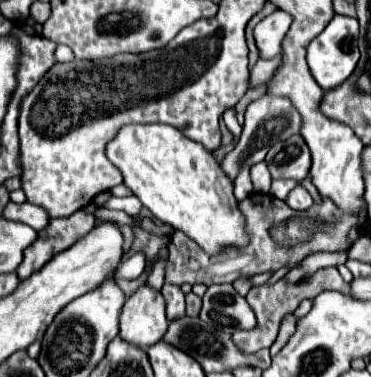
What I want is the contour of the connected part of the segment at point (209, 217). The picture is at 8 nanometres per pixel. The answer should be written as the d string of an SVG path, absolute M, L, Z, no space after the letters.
M164 123L124 125L116 133L116 137L108 141L106 157L122 171L124 185L142 201L144 207L152 211L156 219L192 237L206 253L218 255L224 251L224 247L244 247L248 243L244 231L244 217L238 211L238 201L232 193L232 181L220 169L218 161L212 157L210 151L206 151L200 143L184 137L176 127Z

